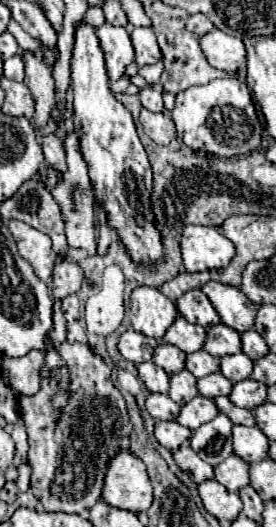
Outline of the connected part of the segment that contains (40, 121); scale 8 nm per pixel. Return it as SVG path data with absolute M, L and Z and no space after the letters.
M30 52L24 54L26 64L26 78L24 84L30 88L34 100L36 100L36 112L32 118L32 124L36 128L44 128L48 120L52 118L52 110L56 104L56 92L54 92L54 80L52 70L46 66L46 62Z

